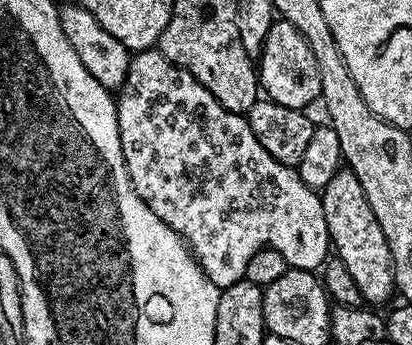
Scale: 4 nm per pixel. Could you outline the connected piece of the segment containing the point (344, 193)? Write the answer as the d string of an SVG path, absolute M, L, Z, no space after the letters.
M342 166L331 178L331 182L327 182L327 186L320 189L319 195L336 259L341 260L343 266L347 266L350 271L351 278L355 278L361 299L366 305L377 306L373 304L383 303L395 292L391 250L375 218L375 210L371 210L371 202L367 202L367 194L363 194L363 185L359 178L355 178L355 174L347 166Z

